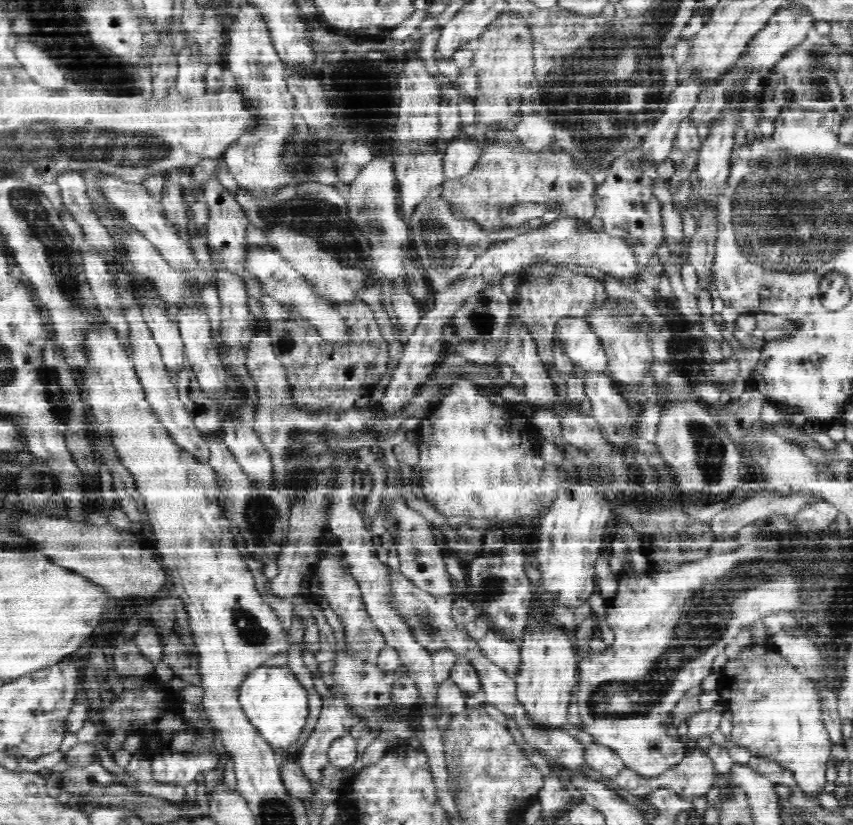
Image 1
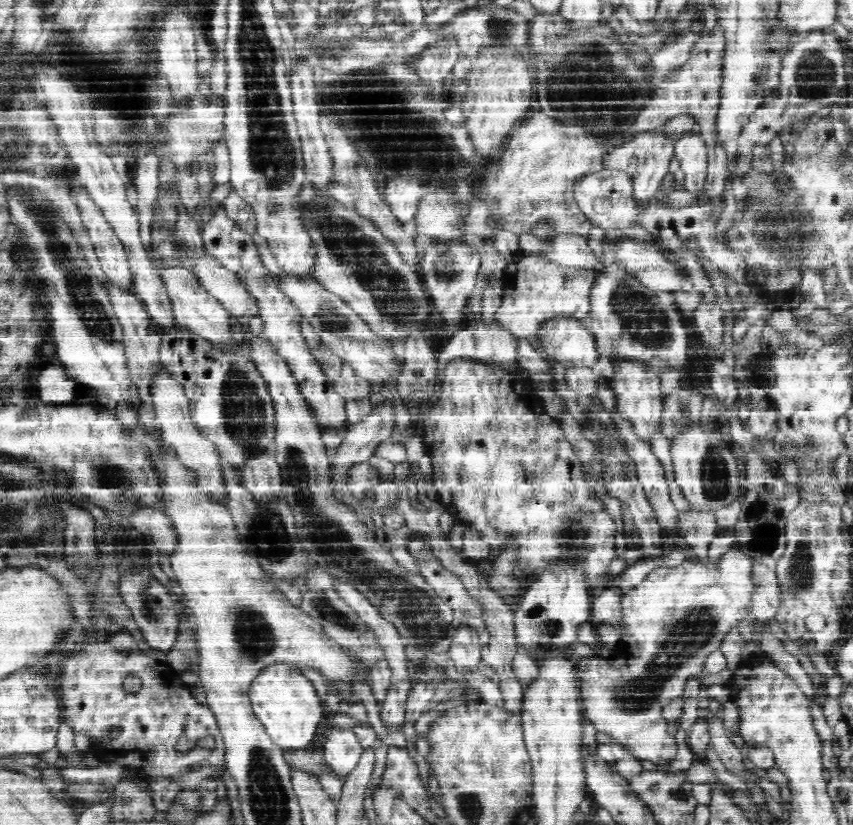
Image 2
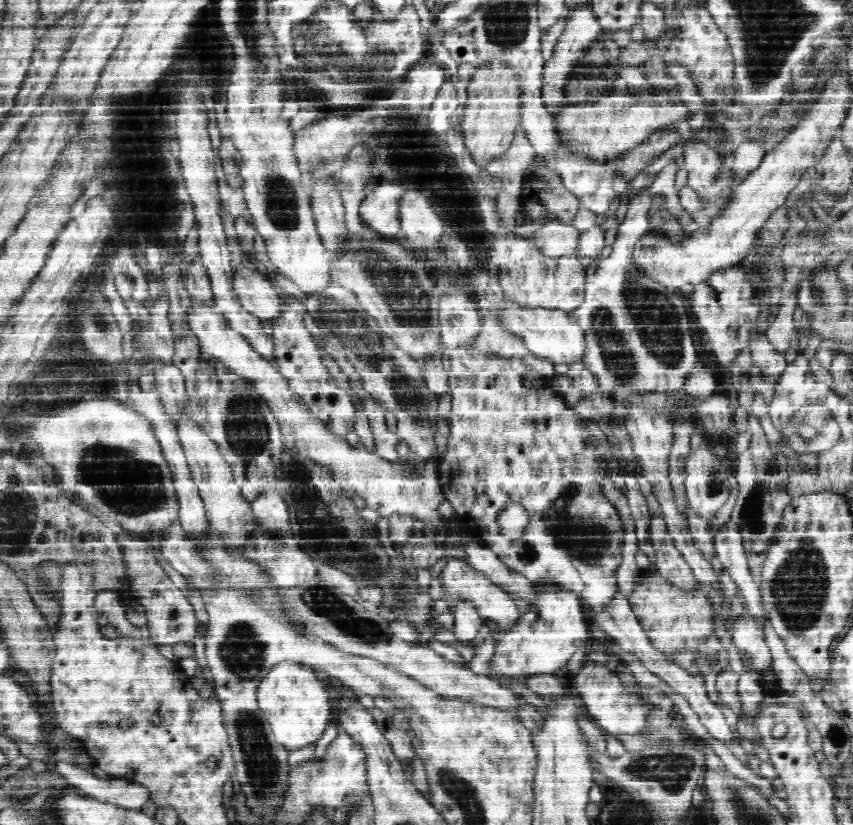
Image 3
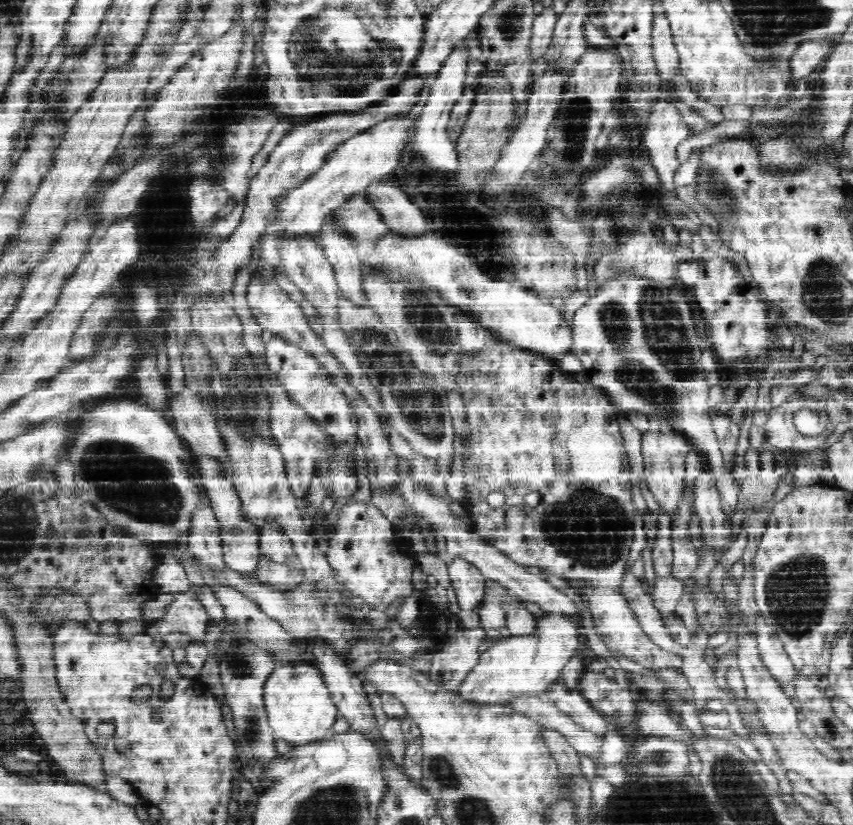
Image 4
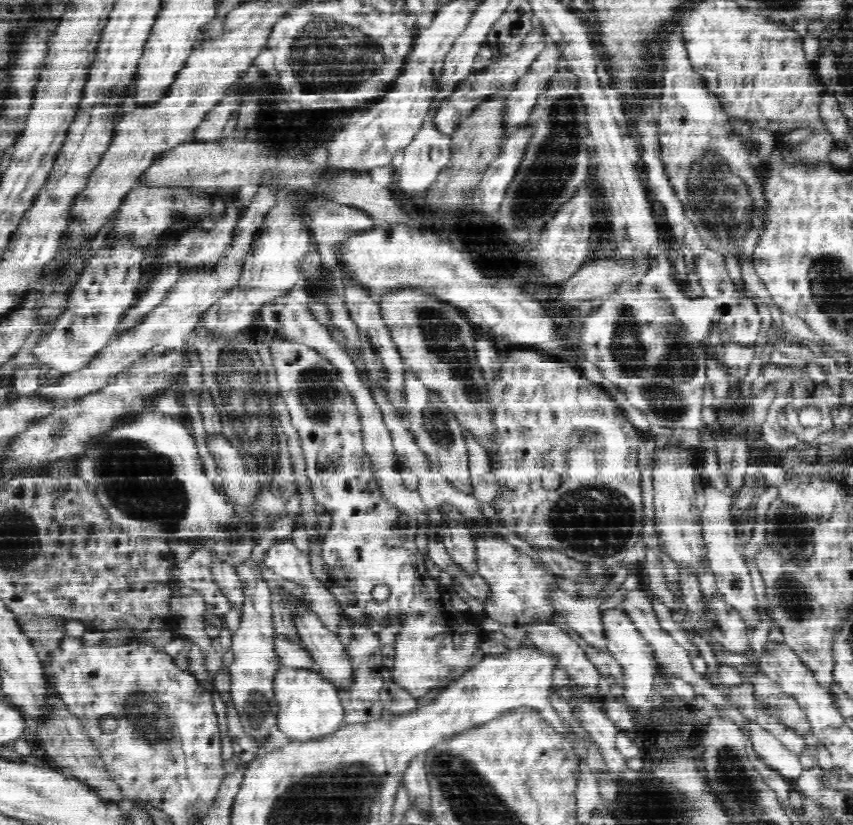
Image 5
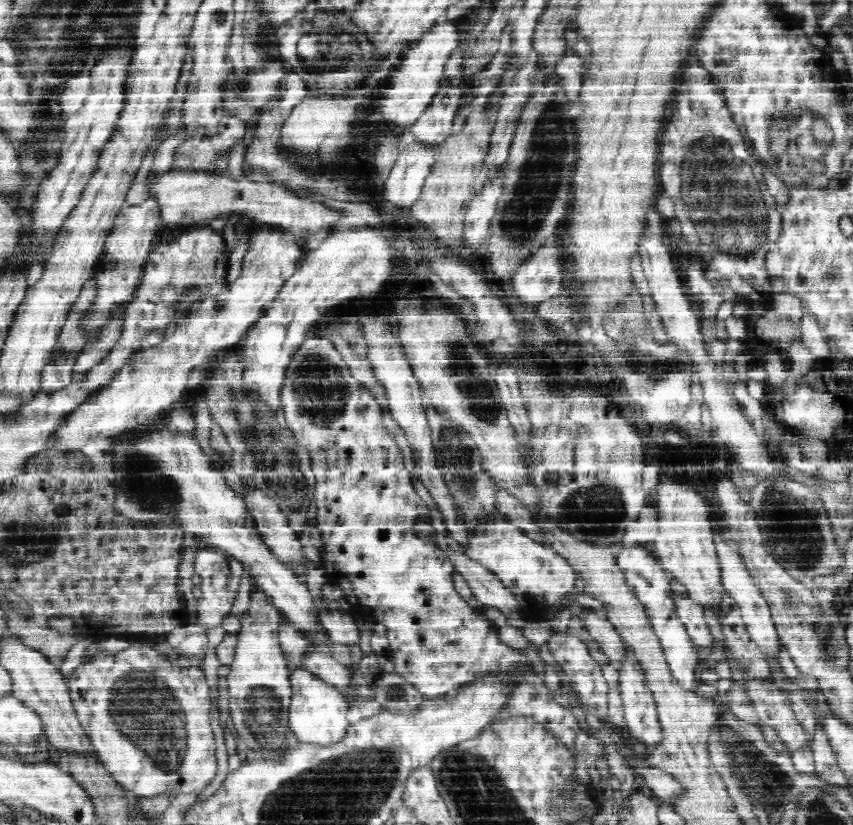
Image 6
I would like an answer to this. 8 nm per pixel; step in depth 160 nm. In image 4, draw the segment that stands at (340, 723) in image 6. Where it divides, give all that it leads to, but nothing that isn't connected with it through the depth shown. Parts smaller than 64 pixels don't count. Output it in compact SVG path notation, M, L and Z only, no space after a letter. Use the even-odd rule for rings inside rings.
M284 662L280 668L273 669L263 695L268 723L275 738L293 745L326 739L332 734L340 714L322 673L308 664L302 666Z

